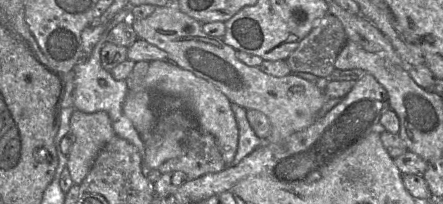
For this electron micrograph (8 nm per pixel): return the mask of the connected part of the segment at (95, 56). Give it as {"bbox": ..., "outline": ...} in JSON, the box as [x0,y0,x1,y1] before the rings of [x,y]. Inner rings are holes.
{"bbox":[71,32,161,183],"outline":[[[106,32],[103,33],[102,38],[99,40],[88,58],[74,67],[71,73],[73,75],[73,107],[85,113],[105,111],[110,117],[114,133],[137,148],[141,156],[141,168],[145,178],[150,182],[155,183],[161,176],[161,173],[159,170],[152,169],[146,164],[144,143],[132,122],[123,112],[124,101],[129,93],[127,82],[125,80],[114,79],[111,72],[104,69],[101,64],[100,51],[105,43],[107,43]]]}

